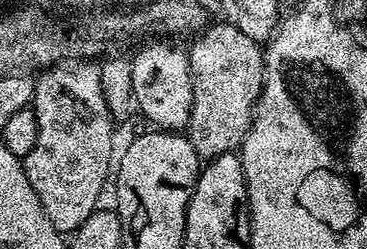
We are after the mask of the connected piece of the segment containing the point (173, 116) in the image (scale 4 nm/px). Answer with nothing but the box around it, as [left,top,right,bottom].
[132,40,193,132]

